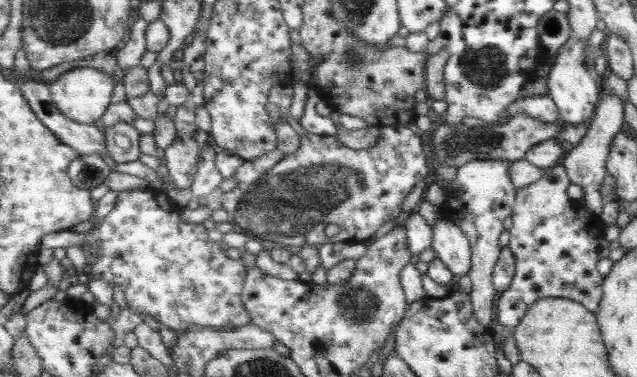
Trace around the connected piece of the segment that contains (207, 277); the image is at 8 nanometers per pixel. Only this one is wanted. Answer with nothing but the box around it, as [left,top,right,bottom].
[42,189,253,336]

